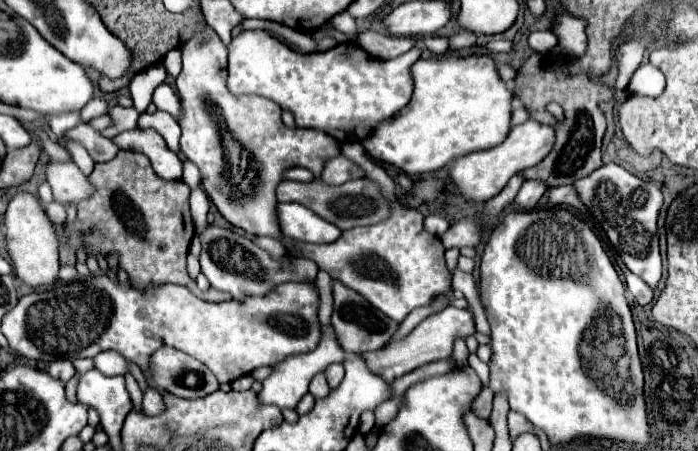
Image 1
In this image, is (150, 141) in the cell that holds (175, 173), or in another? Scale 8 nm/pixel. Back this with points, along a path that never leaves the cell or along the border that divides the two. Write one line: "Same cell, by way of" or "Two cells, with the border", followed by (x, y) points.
Same cell, by way of (162, 153)

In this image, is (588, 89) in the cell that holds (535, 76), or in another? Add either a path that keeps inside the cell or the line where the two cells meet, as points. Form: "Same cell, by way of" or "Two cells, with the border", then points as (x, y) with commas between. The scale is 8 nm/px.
Same cell, by way of (562, 88)

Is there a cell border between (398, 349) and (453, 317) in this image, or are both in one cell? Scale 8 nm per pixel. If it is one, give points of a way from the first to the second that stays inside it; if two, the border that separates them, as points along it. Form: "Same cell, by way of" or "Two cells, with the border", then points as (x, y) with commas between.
Same cell, by way of (428, 339)

